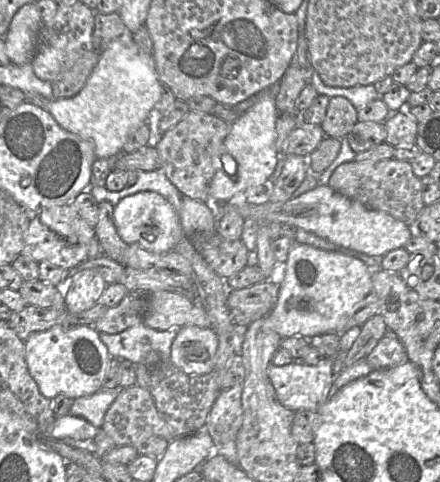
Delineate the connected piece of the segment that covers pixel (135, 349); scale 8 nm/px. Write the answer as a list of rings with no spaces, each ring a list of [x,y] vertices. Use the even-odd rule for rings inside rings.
[[[139,323],[117,334],[100,333],[99,336],[113,358],[144,364],[147,355],[156,352],[159,362],[165,362],[170,361],[171,346],[180,328],[155,330]]]

